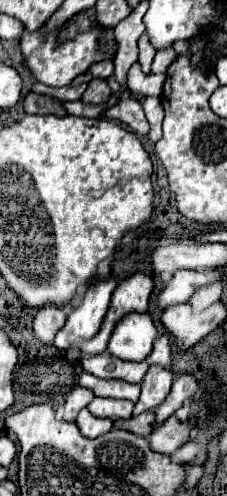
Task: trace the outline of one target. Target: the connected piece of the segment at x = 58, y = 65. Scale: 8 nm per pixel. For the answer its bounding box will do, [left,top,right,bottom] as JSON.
[20,24,112,86]

